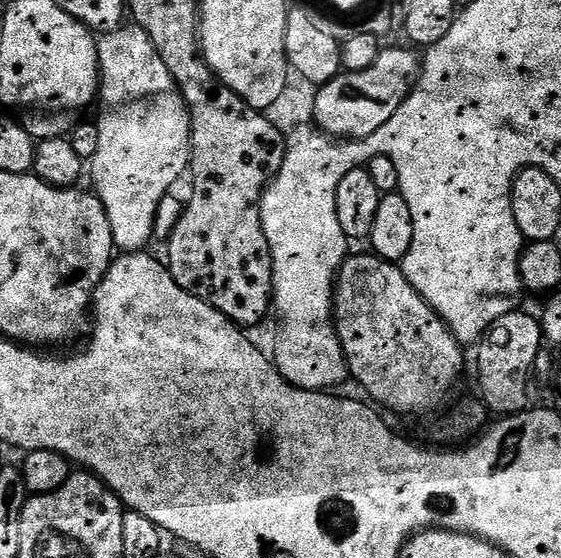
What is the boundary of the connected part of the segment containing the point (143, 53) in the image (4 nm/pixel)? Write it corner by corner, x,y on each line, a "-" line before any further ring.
124,25
118,31
108,31
98,40
99,78
103,112
97,116
100,139
97,153
89,160
89,179
95,182
94,194
98,195
113,233
116,248
123,253
146,248
154,236
155,214
161,201
172,190
179,178
186,176
191,162
191,118
183,104
181,93
161,61
161,53
138,25

